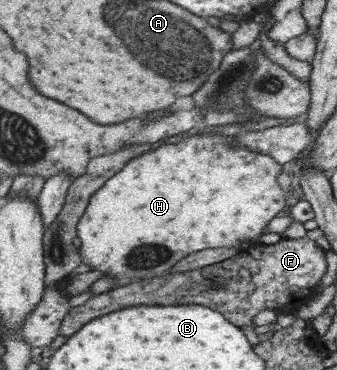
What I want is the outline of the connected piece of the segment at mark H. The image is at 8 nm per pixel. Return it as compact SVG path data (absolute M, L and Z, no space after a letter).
M216 134L192 136L130 159L116 176L90 197L77 224L82 260L93 270L107 272L105 276L126 284L124 280L158 276L192 252L204 248L238 249L244 240L260 238L270 220L288 209L285 192L277 180L283 171L282 164L267 154L243 146L230 146L232 138Z

